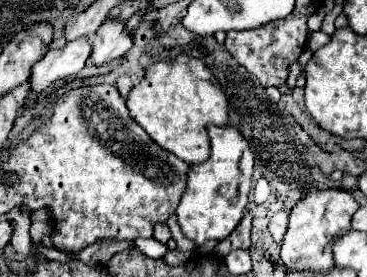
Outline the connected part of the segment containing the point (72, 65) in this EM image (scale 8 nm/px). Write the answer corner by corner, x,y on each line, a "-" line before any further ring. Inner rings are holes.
76,38
72,42
66,42
64,48
48,50
44,58
32,68
32,90
28,94
26,104
32,106
38,92
48,88
52,82
56,82
62,76
76,76
88,62
92,52
88,38

